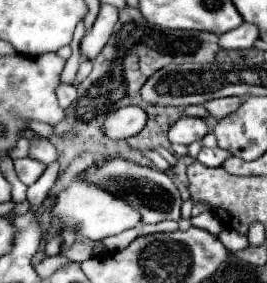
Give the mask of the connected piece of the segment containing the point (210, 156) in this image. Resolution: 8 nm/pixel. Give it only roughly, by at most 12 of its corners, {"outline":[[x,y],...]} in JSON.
{"outline":[[204,147],[197,160],[213,168],[233,156],[231,152]]}

